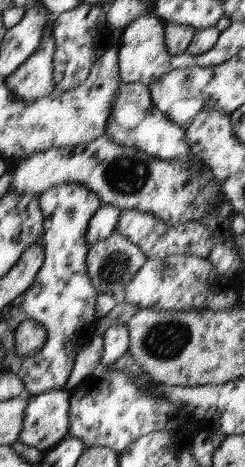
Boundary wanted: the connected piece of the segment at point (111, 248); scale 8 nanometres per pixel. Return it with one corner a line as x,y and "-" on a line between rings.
115,230
107,239
91,245
87,262
93,289
101,295
113,295
118,302
122,302
124,301
127,283
147,263
147,256
138,245

